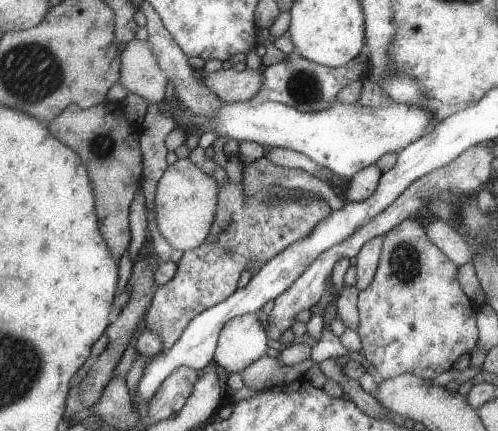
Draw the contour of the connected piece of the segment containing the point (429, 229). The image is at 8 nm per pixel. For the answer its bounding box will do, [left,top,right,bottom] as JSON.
[426,219,473,266]

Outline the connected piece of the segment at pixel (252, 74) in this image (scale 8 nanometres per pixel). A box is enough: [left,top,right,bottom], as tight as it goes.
[200,67,264,102]

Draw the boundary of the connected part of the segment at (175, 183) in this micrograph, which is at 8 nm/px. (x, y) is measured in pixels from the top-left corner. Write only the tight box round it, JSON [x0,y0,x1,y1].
[154,159,219,252]

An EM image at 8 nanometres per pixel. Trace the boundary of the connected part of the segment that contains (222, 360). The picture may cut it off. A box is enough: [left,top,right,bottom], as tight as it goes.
[214,313,268,373]

